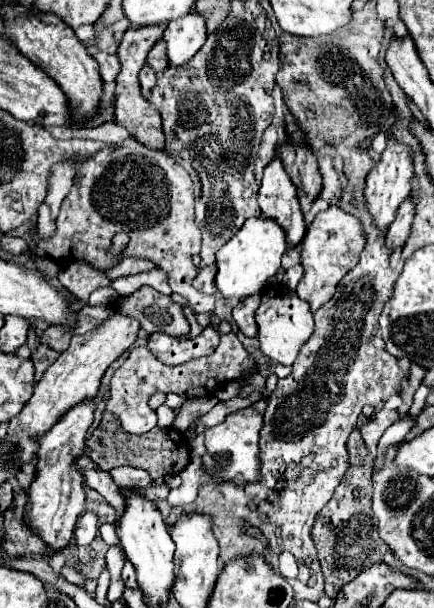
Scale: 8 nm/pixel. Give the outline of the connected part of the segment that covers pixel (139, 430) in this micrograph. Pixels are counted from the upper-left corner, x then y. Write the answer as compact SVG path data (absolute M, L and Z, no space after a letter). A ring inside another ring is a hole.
M235 332L221 334L221 342L213 354L179 366L165 366L145 346L137 346L129 352L129 358L115 370L111 378L107 410L113 416L119 416L119 422L127 433L141 435L157 424L157 414L149 408L149 398L155 392L163 392L163 394L175 392L183 398L205 398L205 396L213 396L227 382L255 370L257 364L253 356L243 348Z

